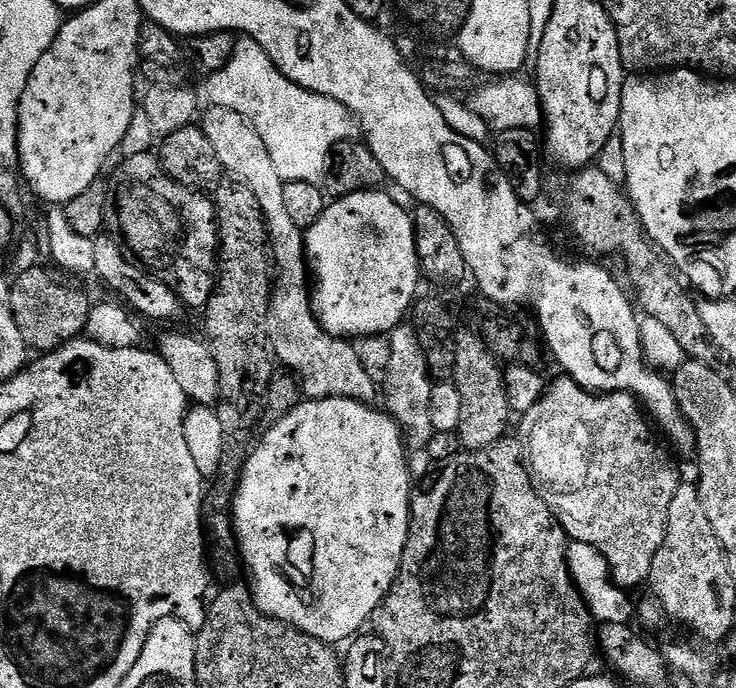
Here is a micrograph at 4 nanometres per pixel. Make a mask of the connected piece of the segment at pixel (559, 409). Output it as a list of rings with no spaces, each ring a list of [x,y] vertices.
[[[564,374],[561,375],[561,377],[561,380],[556,380],[553,384],[551,381],[551,383],[547,385],[544,397],[541,398],[532,409],[523,413],[522,420],[524,420],[525,426],[528,427],[526,463],[533,477],[539,481],[542,488],[542,483],[544,483],[545,489],[543,488],[543,491],[551,497],[550,503],[552,505],[552,511],[556,513],[560,524],[564,527],[564,532],[567,533],[569,541],[586,542],[590,546],[598,548],[603,555],[611,559],[615,560],[615,558],[620,558],[622,565],[630,566],[630,580],[632,583],[636,584],[641,579],[647,581],[652,575],[654,558],[666,538],[670,502],[674,502],[674,494],[678,494],[682,483],[680,472],[676,469],[676,464],[672,461],[671,454],[656,441],[656,436],[652,433],[653,425],[650,423],[645,409],[631,392],[590,392],[578,382],[572,380],[571,376]]]

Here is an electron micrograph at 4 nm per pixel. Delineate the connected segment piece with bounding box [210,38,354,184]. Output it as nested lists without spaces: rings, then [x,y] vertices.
[[[240,38],[236,42],[236,50],[230,62],[222,70],[211,73],[212,96],[215,107],[234,110],[250,121],[256,128],[257,134],[262,138],[268,153],[270,154],[276,172],[280,179],[305,180],[311,184],[320,184],[322,169],[326,161],[332,155],[332,149],[336,145],[349,139],[348,132],[354,126],[353,117],[344,105],[329,96],[320,96],[317,92],[311,92],[305,88],[299,88],[290,78],[281,74],[280,68],[270,58],[270,54],[257,40]]]

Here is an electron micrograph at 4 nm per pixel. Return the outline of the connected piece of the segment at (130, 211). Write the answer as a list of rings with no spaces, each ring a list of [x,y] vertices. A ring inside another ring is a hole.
[[[151,151],[132,154],[132,157],[116,172],[114,214],[116,210],[127,251],[163,284],[173,288],[187,307],[189,304],[192,308],[200,308],[199,310],[207,309],[212,293],[216,290],[220,246],[220,225],[216,206],[209,197],[207,200],[204,196],[207,195],[203,191],[176,183],[164,171],[159,155]]]

